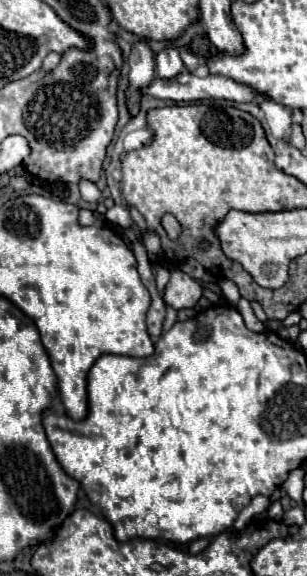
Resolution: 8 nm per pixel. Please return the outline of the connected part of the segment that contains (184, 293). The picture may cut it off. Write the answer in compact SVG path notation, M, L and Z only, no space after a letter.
M171 269L171 279L165 287L165 303L173 309L191 309L203 295L201 285L181 269Z

